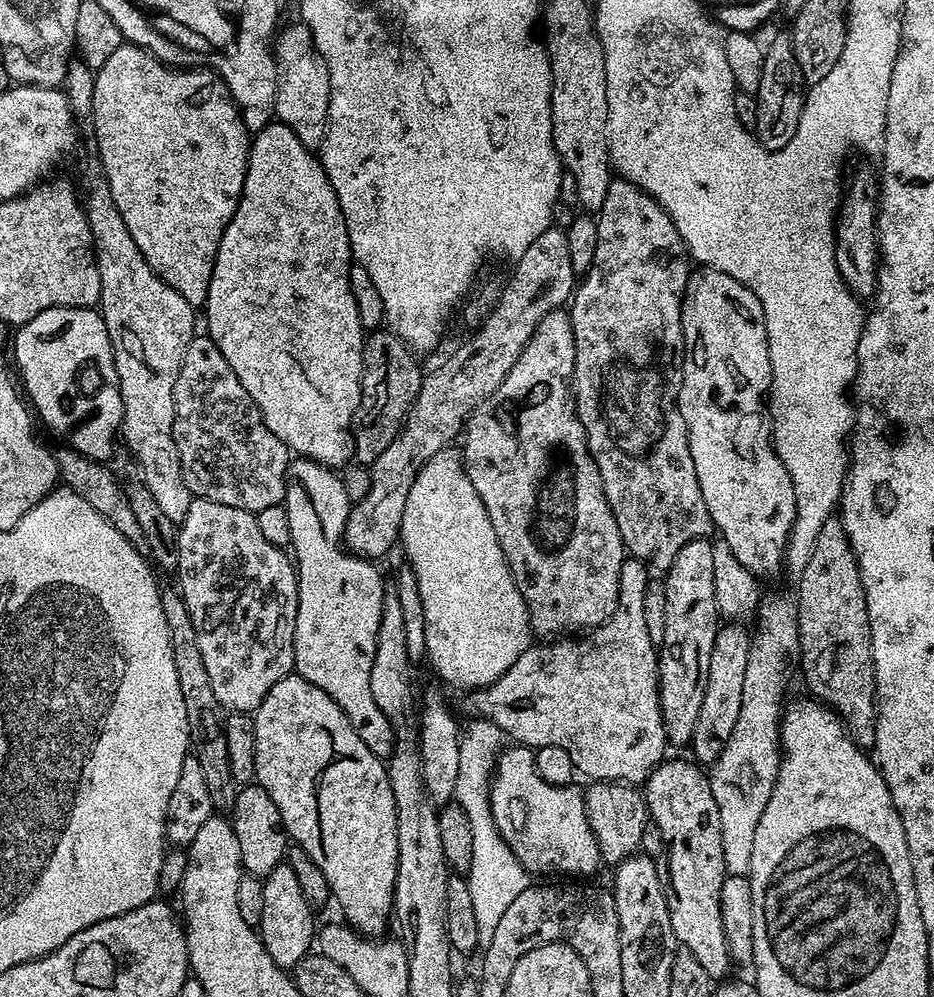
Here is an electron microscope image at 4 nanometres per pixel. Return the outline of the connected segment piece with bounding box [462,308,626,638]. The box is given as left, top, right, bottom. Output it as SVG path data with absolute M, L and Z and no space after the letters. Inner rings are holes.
M555 308L553 312L544 315L542 322L538 322L530 342L526 342L522 354L518 354L518 360L514 362L514 366L510 366L510 374L506 374L502 386L498 386L498 390L494 390L494 394L490 394L490 398L486 398L486 402L482 402L482 406L478 406L469 414L462 429L464 472L470 478L474 490L478 490L478 498L482 498L482 506L486 506L486 514L490 514L490 526L494 526L494 534L498 534L498 542L502 546L504 561L510 566L514 582L528 607L528 618L532 625L532 631L537 637L544 636L540 638L560 638L565 634L580 634L585 630L605 624L615 614L620 601L620 575L626 559L622 534L618 534L618 522L614 520L614 514L610 510L610 502L604 493L602 478L598 474L598 466L588 452L586 430L576 413L576 398L572 379L575 365L576 351L574 350L572 317L564 308Z

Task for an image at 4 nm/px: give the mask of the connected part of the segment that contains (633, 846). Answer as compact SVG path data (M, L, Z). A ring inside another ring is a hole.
M597 780L583 789L586 818L590 822L590 830L598 842L600 859L605 865L615 866L628 856L640 852L642 830L650 823L648 804L644 800L641 789L618 780Z

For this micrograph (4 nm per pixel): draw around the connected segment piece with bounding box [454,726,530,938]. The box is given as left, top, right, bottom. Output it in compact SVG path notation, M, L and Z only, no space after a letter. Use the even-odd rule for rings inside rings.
M480 726L484 728L472 728L463 733L460 737L460 761L458 762L458 782L456 783L455 803L466 810L466 816L470 818L470 830L474 837L474 858L470 858L470 870L466 873L466 879L472 886L474 894L474 916L484 916L484 938L494 938L492 924L498 924L492 920L492 916L502 916L500 908L509 908L514 898L522 894L530 886L530 873L518 862L518 858L506 846L502 834L498 834L498 826L492 817L490 806L490 794L492 788L492 774L496 771L496 758L500 755L506 744L506 737L500 728L491 726Z

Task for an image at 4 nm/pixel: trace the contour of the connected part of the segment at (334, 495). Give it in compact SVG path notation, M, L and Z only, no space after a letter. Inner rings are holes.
M296 458L288 465L288 481L286 482L283 505L290 518L290 538L292 539L290 552L294 557L296 581L298 582L298 614L296 615L296 629L294 630L294 658L296 659L294 672L295 675L306 678L306 682L310 682L321 688L326 694L330 694L330 698L334 698L334 702L338 702L338 706L346 714L346 718L350 718L350 726L354 726L354 730L358 730L358 738L362 738L362 742L366 742L366 746L370 746L374 755L387 758L392 755L392 727L386 718L386 714L382 714L382 710L378 710L378 702L374 702L374 694L370 694L370 666L374 666L374 650L378 642L378 624L382 622L382 606L384 605L386 585L384 585L383 574L376 569L377 565L371 560L365 560L362 556L353 556L343 541L350 499L348 500L347 486L336 476L339 475L333 469L313 460Z

